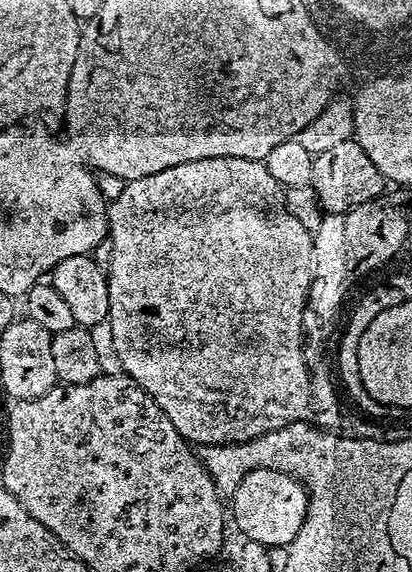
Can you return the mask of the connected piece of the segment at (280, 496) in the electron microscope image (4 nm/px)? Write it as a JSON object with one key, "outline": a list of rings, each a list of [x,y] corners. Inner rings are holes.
{"outline":[[[257,467],[255,471],[247,471],[237,487],[233,488],[232,495],[232,523],[243,531],[246,539],[262,543],[266,547],[288,545],[300,533],[300,525],[304,525],[308,496],[302,482],[293,475]]]}

